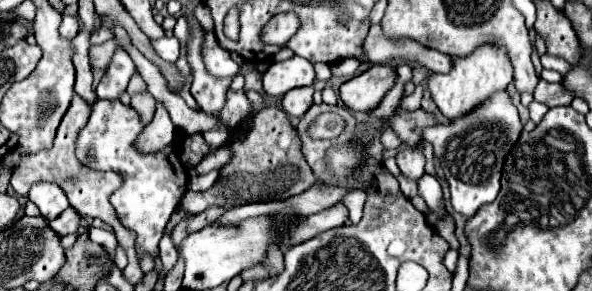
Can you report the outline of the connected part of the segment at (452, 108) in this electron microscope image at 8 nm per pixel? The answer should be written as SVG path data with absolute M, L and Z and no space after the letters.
M482 45L472 55L454 59L454 67L446 75L434 73L428 81L430 93L434 103L438 105L440 113L448 121L456 121L458 117L464 117L472 109L478 109L478 105L486 103L494 93L504 91L512 83L512 65L502 49L494 49L494 45Z

